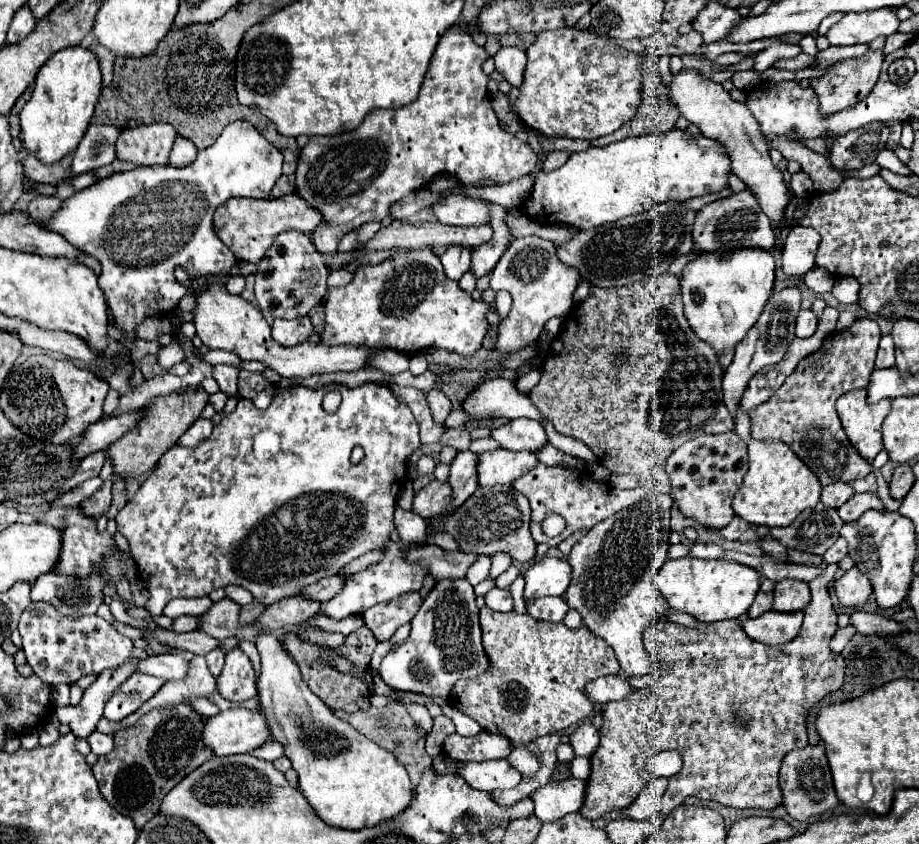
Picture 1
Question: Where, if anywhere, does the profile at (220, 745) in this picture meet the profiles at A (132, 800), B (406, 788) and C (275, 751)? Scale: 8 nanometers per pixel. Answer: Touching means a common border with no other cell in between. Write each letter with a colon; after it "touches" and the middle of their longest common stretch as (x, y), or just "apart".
A: touches (203, 741)
B: touches (266, 722)
C: touches (261, 745)

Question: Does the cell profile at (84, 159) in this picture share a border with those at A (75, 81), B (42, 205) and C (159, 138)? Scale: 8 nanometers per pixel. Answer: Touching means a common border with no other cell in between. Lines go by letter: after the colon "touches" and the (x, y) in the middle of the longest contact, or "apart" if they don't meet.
A: touches (81, 138)
B: apart
C: touches (115, 144)

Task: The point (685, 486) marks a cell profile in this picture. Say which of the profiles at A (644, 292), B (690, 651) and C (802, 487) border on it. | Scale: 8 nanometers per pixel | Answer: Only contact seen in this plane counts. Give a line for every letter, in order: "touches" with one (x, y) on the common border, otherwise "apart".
A: touches (684, 443)
B: apart
C: touches (743, 476)

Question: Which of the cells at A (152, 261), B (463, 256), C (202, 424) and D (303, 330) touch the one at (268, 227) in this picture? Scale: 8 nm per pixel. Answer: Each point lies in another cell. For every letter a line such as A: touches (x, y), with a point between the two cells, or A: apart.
A: touches (213, 224)
B: apart
C: apart
D: apart

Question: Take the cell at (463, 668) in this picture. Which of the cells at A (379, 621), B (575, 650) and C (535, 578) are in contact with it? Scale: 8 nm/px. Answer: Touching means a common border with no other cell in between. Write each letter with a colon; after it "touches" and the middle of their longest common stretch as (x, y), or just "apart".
A: touches (417, 610)
B: touches (483, 651)
C: apart

